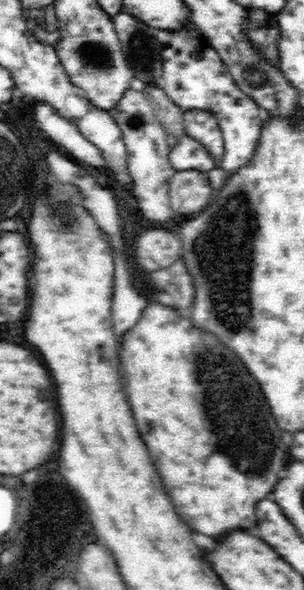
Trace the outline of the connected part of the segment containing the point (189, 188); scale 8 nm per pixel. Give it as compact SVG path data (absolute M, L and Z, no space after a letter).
M197 170L176 171L169 182L170 205L181 214L199 212L207 206L212 189L207 173Z

